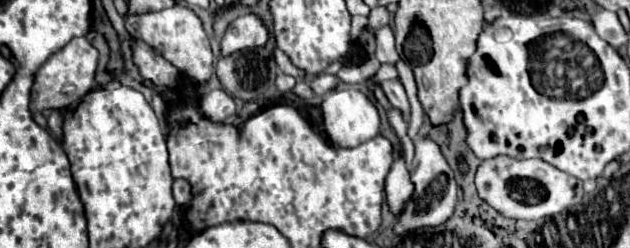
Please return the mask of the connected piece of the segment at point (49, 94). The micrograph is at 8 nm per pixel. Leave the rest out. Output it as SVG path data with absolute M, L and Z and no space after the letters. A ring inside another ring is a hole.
M74 37L62 51L54 53L40 69L36 71L34 85L32 85L32 99L30 99L30 111L44 111L44 109L64 109L72 105L74 101L80 101L92 87L94 87L94 71L98 63L98 51L92 47L92 43L86 37ZM72 85L74 89L64 91L64 87Z

